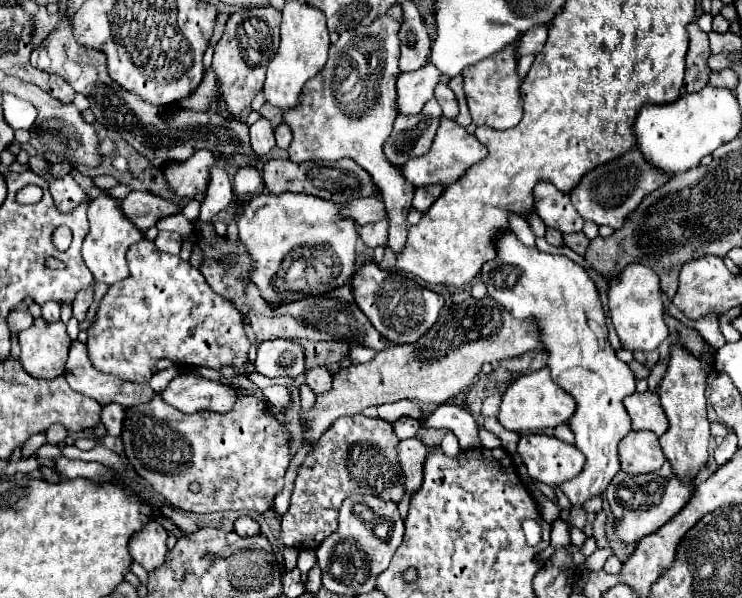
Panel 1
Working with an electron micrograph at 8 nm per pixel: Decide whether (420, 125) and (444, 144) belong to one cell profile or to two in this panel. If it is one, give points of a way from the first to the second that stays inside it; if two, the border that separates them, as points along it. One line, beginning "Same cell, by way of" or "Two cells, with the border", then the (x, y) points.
Two cells, with the border (398, 167), (403, 166), (403, 164), (406, 164), (413, 158), (423, 156), (423, 154), (426, 154), (431, 149), (431, 144), (434, 142), (441, 118)

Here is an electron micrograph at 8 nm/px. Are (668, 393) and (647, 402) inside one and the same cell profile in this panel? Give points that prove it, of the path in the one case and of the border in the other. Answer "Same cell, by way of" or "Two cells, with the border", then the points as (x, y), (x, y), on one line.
Two cells, with the border (657, 393), (661, 406), (663, 407), (665, 414), (667, 415), (669, 423), (669, 429), (661, 437), (658, 437)

